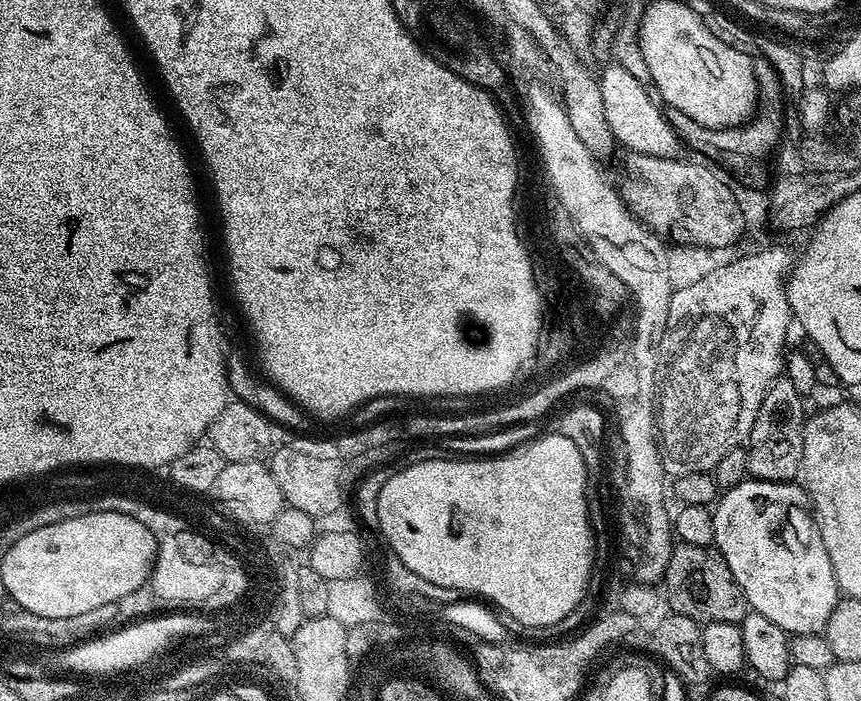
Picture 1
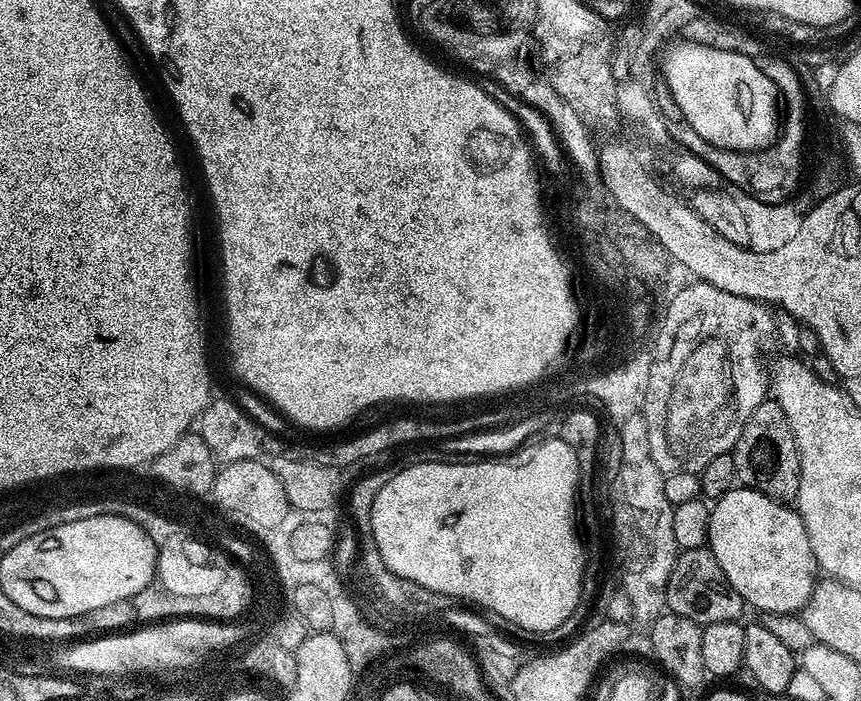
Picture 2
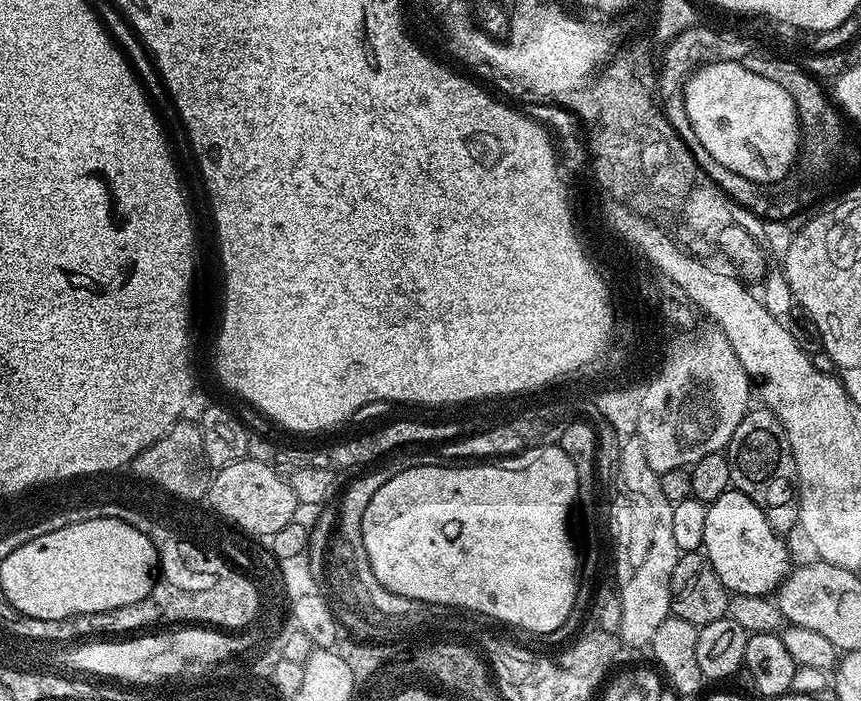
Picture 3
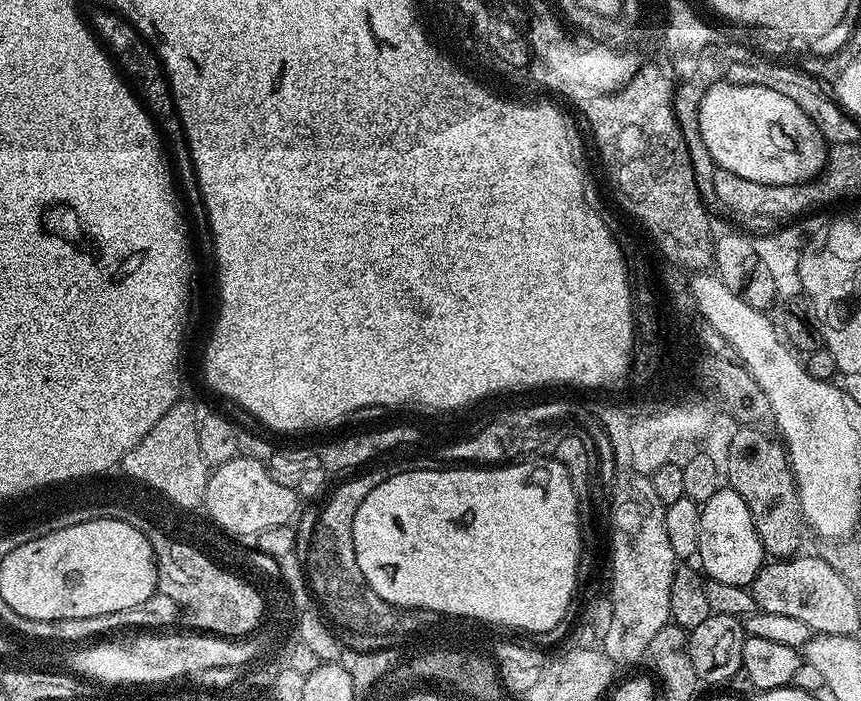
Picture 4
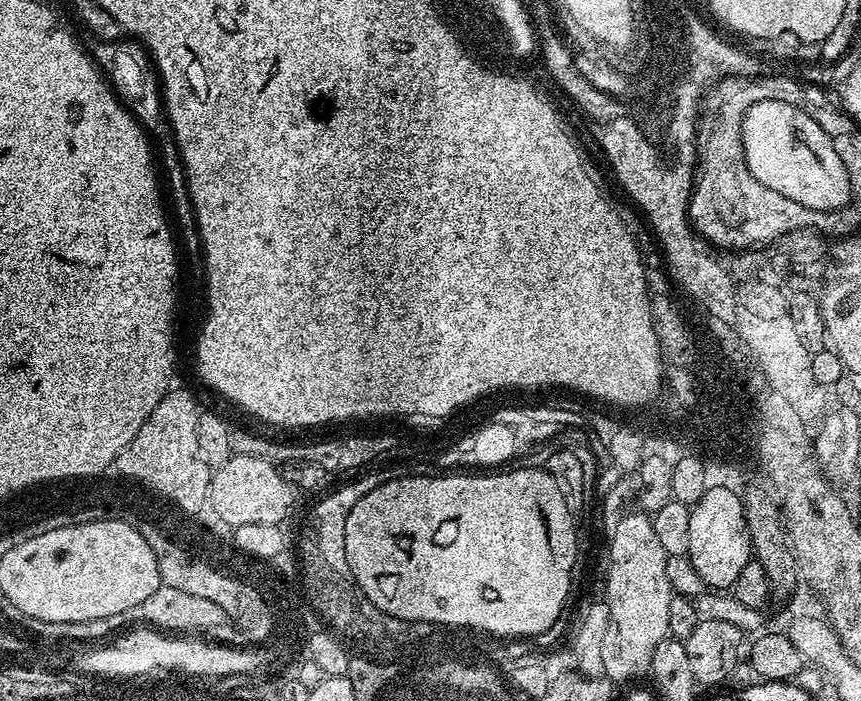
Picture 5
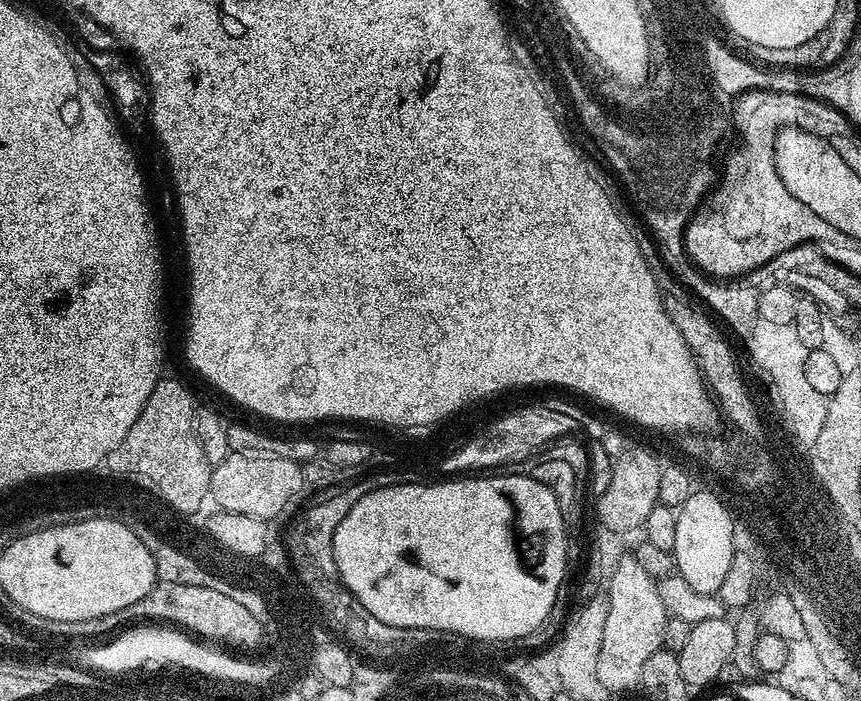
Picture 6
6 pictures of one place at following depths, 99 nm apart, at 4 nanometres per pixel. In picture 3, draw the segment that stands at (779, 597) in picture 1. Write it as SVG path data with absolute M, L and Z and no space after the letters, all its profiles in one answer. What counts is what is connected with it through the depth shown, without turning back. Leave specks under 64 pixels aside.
M735 490L723 492L713 504L708 505L702 551L714 566L718 578L722 578L722 582L728 587L729 593L765 597L775 593L780 583L787 578L794 564L787 546L784 545L784 540L785 537L772 528L763 510L742 492Z

